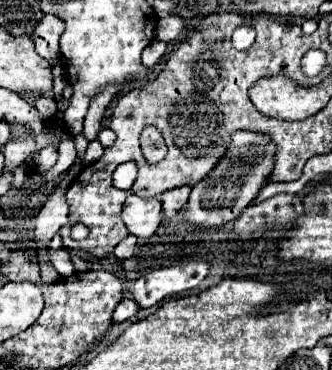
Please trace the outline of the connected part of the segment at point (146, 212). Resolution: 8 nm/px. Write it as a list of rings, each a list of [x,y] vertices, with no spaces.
[[[133,194],[125,200],[121,218],[133,236],[149,238],[161,222],[161,202],[157,198],[139,198]]]

